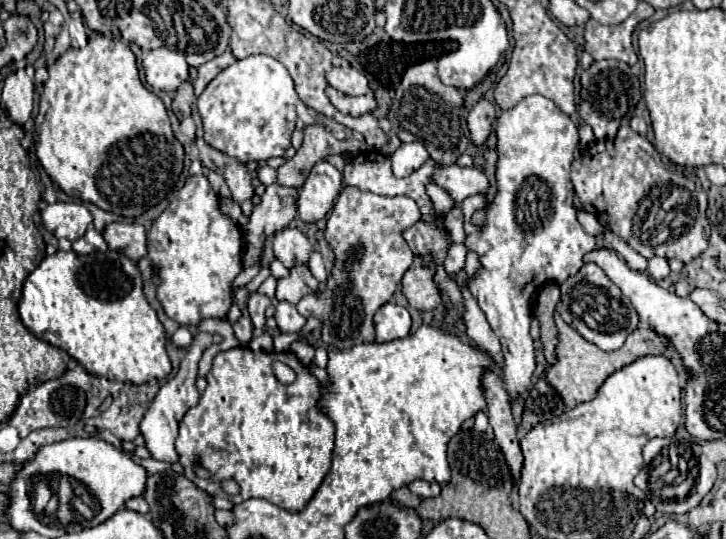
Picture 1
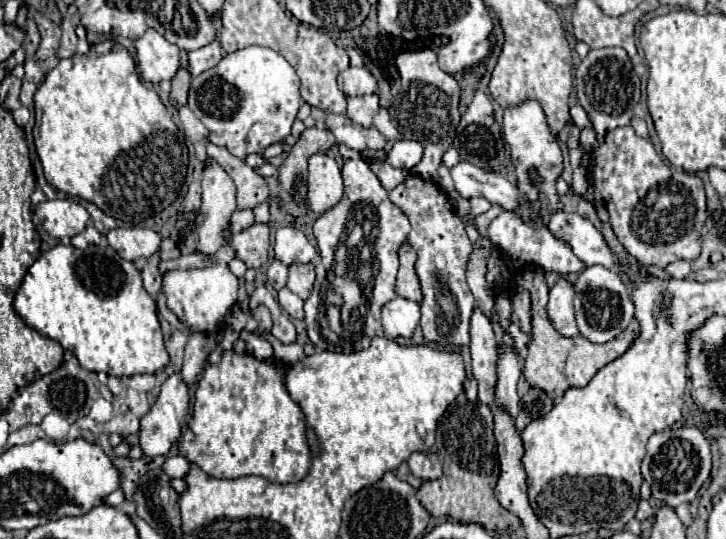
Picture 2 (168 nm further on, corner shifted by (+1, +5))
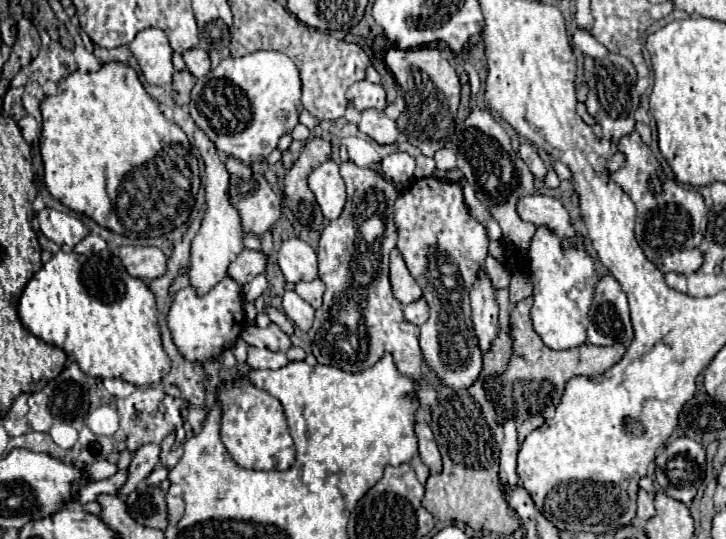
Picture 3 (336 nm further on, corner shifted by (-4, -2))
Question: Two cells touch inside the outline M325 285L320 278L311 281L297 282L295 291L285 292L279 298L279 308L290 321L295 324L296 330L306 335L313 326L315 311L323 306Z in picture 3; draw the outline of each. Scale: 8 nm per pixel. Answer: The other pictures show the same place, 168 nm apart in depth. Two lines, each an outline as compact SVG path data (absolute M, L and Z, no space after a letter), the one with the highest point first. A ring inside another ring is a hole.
M319 277L311 281L297 282L295 291L296 294L298 294L302 300L308 302L315 311L323 306L325 285Z
M296 291L285 292L284 296L279 298L279 302L282 302L282 305L279 304L279 308L295 324L296 330L298 332L303 330L302 334L306 335L313 326L315 309L302 300Z

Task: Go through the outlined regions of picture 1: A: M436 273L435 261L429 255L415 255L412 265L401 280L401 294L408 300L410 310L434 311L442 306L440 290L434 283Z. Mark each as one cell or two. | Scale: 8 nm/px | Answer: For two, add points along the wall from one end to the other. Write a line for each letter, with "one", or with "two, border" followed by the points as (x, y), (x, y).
A: one

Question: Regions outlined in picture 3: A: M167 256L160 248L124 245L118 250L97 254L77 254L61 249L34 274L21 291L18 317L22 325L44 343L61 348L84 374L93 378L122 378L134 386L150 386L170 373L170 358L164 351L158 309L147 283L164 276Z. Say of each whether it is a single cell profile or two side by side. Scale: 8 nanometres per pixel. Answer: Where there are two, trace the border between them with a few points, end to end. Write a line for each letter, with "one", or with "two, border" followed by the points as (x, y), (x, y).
A: two, border (118, 250), (117, 254), (123, 267), (134, 277), (140, 277), (147, 282)

